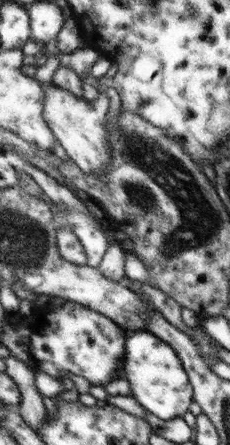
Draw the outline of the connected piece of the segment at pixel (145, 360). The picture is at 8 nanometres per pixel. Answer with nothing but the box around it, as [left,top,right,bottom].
[124,331,193,420]

